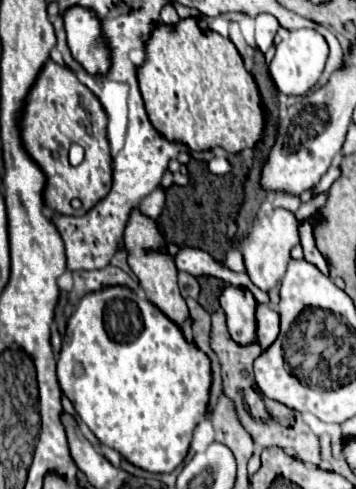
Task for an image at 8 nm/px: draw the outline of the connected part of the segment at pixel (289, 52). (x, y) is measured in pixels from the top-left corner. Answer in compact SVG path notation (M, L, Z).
M300 28L290 32L290 36L286 40L282 40L276 46L276 54L270 62L270 74L272 80L276 82L278 90L286 96L300 96L306 94L320 78L324 64L328 58L328 44L324 40L324 36L312 28Z

